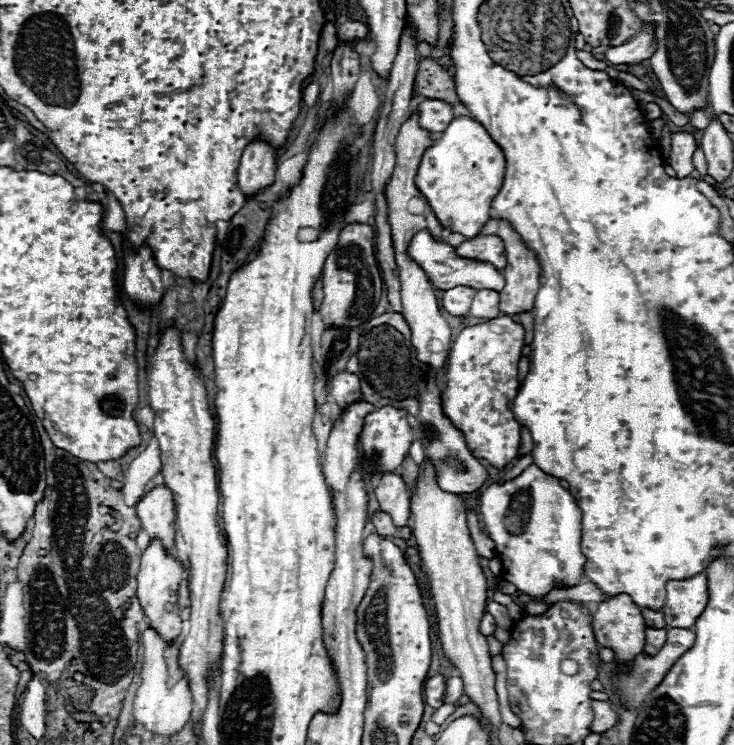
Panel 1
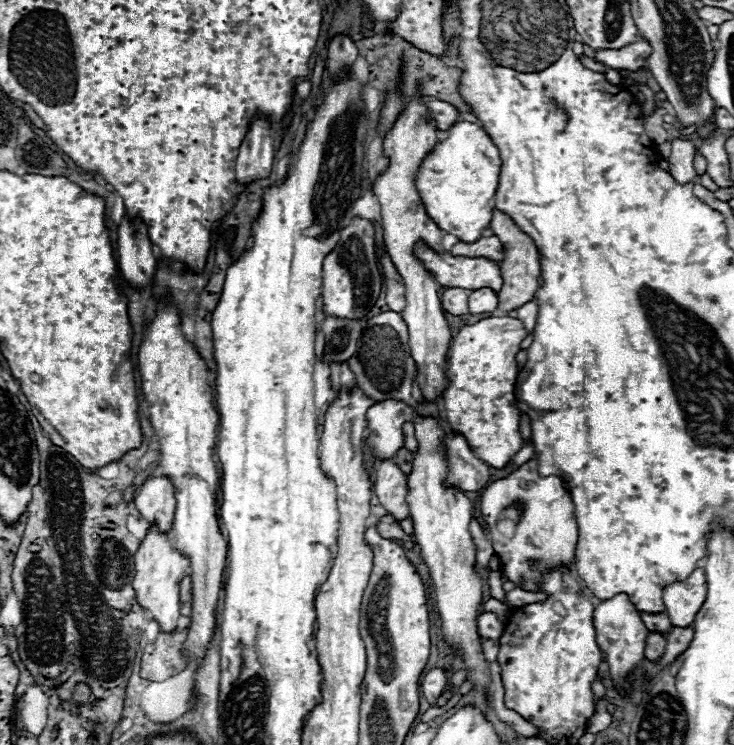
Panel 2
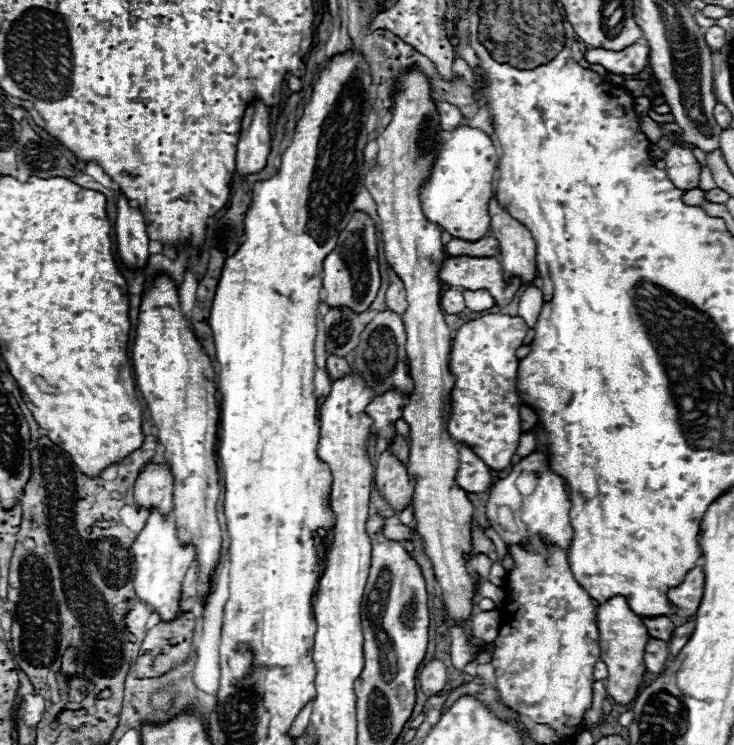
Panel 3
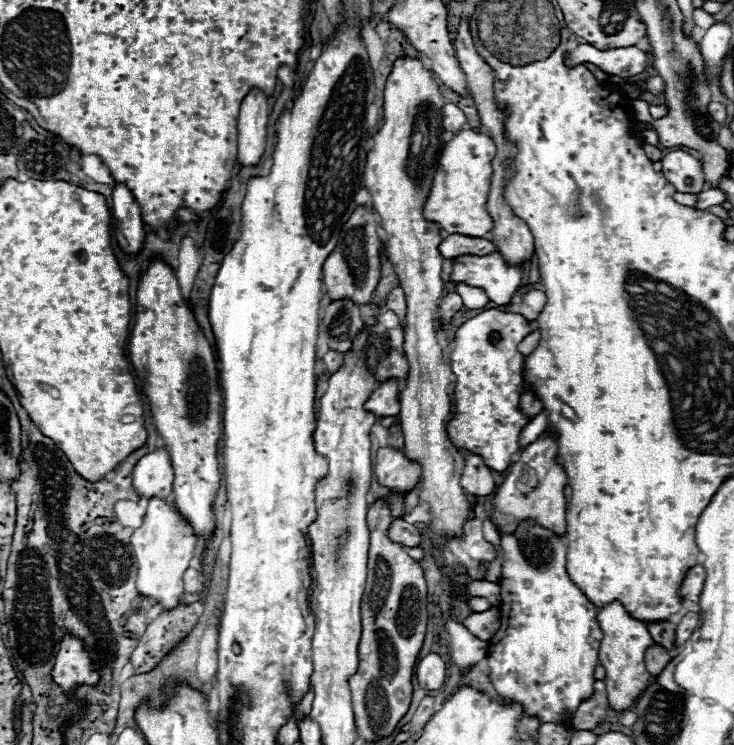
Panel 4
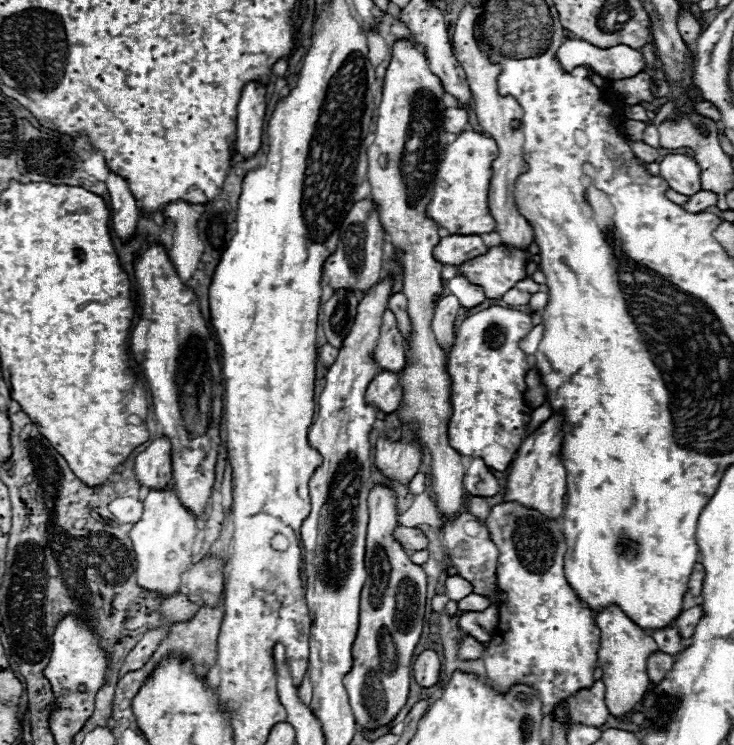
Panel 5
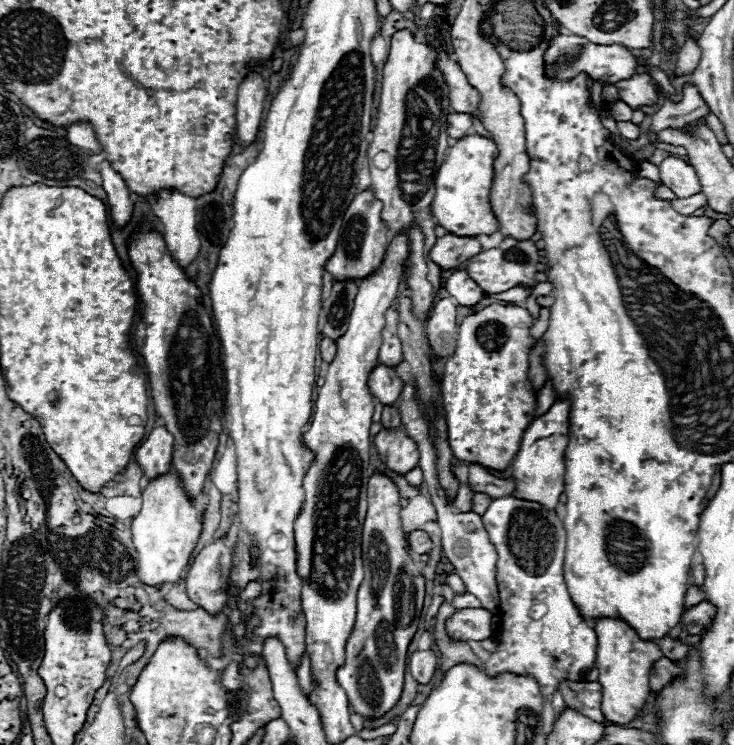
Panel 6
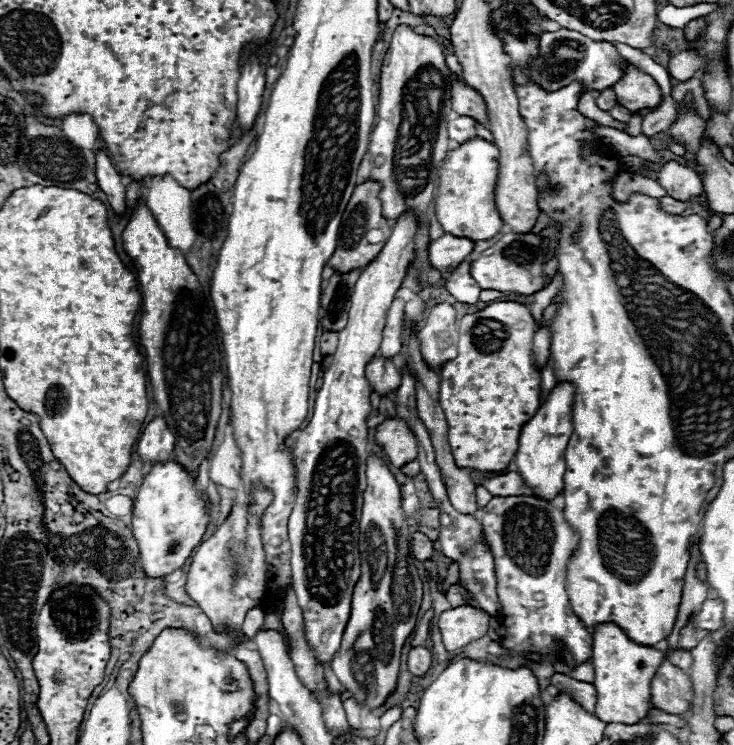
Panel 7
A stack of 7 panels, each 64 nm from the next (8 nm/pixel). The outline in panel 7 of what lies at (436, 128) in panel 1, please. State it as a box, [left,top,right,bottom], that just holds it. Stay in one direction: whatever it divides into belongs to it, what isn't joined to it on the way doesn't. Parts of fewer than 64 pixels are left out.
[448,116,476,144]

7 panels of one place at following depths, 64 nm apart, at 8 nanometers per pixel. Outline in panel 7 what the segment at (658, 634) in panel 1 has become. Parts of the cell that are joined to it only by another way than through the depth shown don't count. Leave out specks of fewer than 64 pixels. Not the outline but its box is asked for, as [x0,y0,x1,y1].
[652,660,692,714]

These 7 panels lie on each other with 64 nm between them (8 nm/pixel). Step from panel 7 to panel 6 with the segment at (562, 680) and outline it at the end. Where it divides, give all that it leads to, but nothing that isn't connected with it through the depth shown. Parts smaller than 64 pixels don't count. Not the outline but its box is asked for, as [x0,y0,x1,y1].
[560,682,606,722]

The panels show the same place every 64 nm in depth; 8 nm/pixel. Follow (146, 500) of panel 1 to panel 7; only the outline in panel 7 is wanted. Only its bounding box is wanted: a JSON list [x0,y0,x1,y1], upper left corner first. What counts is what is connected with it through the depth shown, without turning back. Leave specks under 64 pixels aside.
[138,418,174,464]

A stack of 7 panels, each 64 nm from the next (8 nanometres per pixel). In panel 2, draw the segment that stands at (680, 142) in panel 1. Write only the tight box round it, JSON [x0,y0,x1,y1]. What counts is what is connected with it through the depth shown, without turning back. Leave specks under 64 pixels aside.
[668,138,696,184]

